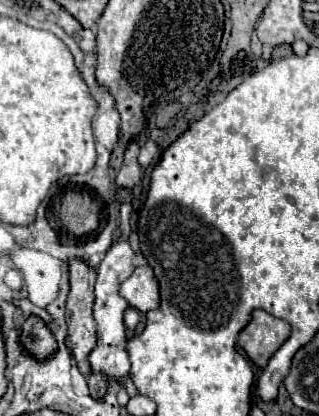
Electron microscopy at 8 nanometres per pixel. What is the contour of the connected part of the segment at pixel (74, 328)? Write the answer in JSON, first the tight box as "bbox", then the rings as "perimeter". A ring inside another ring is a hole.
{"bbox":[65,258,109,398],"perimeter":[[[71,258],[69,260],[69,294],[67,294],[67,314],[65,314],[65,320],[67,320],[67,348],[75,354],[77,358],[77,366],[79,370],[83,372],[83,376],[87,378],[87,384],[89,384],[89,390],[91,390],[91,396],[95,398],[101,398],[105,392],[107,392],[107,384],[109,380],[103,376],[103,374],[93,374],[91,368],[89,368],[89,362],[87,362],[87,356],[89,352],[95,348],[97,344],[97,326],[95,326],[95,320],[93,320],[93,286],[95,286],[95,268],[87,264],[85,258]]]}

